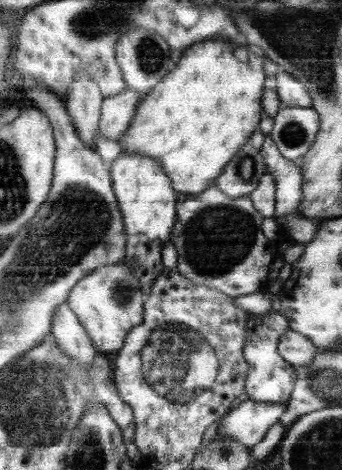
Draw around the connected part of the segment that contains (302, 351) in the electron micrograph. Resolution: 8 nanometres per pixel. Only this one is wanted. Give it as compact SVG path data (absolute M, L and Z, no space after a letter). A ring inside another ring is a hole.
M291 328L281 337L279 343L281 356L295 369L313 365L313 361L321 351L310 338Z

